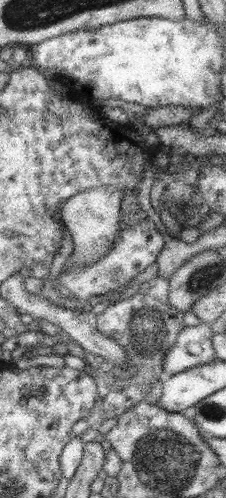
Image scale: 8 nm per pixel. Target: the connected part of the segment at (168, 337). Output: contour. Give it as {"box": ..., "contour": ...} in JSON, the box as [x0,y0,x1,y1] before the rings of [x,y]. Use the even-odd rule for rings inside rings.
{"box":[83,277,185,429],"contour":[[[152,277],[139,286],[138,292],[125,300],[117,300],[106,306],[106,309],[96,315],[96,330],[124,350],[126,361],[123,366],[113,366],[100,359],[91,357],[88,364],[88,374],[95,380],[98,396],[90,410],[83,419],[88,428],[97,429],[107,419],[117,418],[126,410],[131,409],[144,400],[144,394],[156,380],[162,380],[162,358],[166,350],[172,348],[176,336],[185,327],[182,319],[184,314],[168,304],[169,284],[164,278]],[[102,369],[108,371],[103,377]]]}

